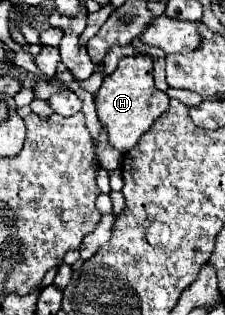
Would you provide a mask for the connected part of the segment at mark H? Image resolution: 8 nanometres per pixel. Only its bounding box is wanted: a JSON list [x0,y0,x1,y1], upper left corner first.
[94,55,168,153]

